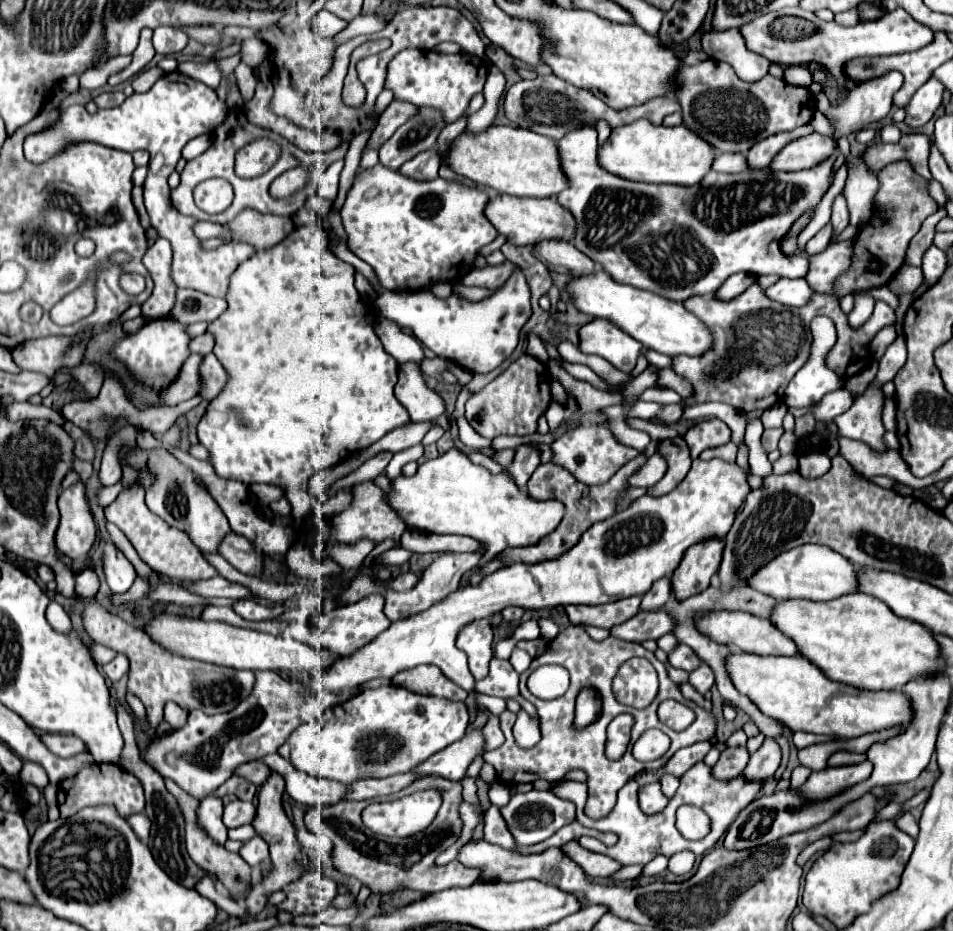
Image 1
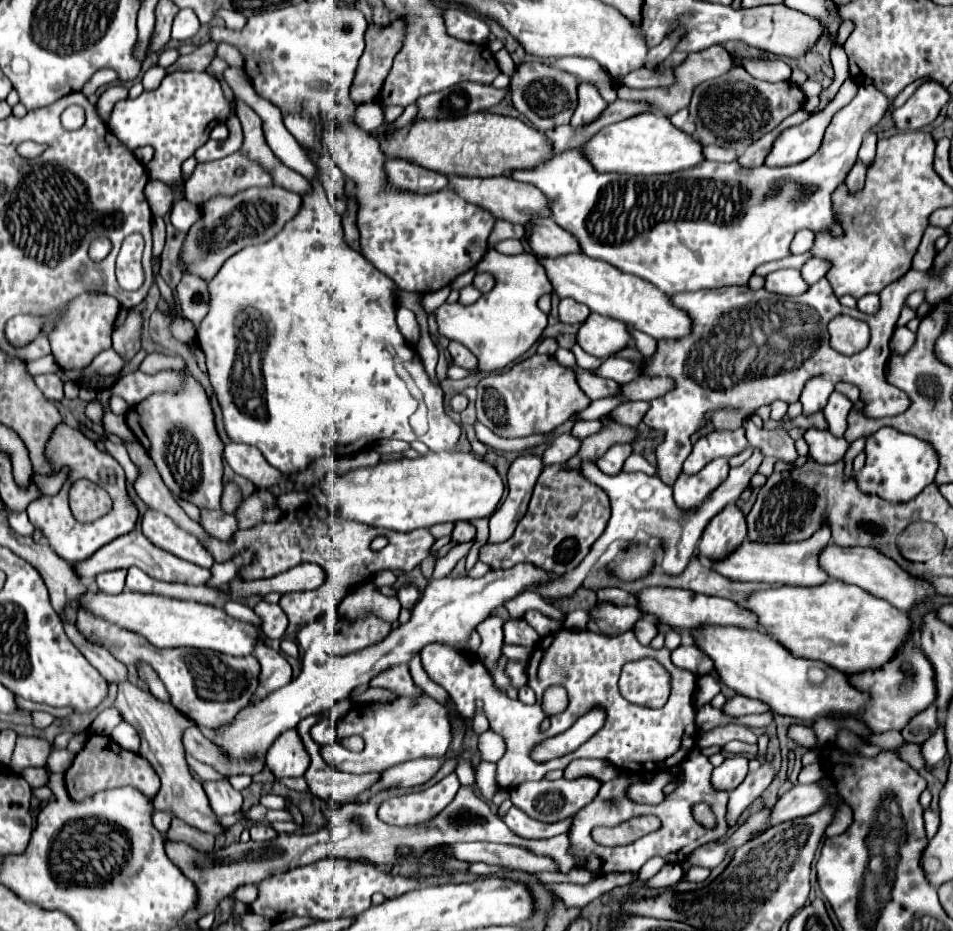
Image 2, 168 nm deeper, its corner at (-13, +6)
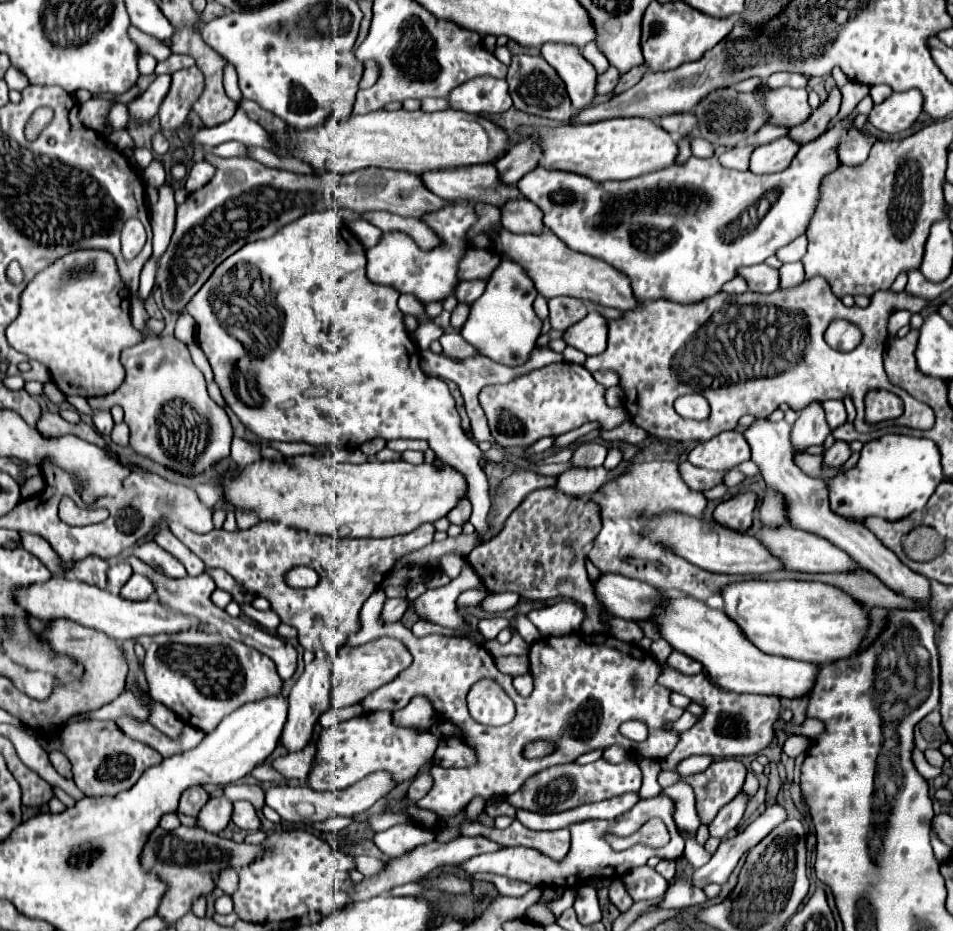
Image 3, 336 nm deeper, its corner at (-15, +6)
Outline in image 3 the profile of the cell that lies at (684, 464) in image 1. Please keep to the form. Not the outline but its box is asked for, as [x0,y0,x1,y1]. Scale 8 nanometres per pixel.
[585,277,935,441]

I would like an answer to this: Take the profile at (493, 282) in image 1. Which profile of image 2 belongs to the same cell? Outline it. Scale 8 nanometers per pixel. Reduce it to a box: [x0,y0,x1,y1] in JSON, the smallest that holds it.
[473,273,495,293]

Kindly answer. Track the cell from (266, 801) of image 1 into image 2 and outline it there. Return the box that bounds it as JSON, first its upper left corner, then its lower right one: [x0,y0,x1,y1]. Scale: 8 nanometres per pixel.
[265,729,309,781]

